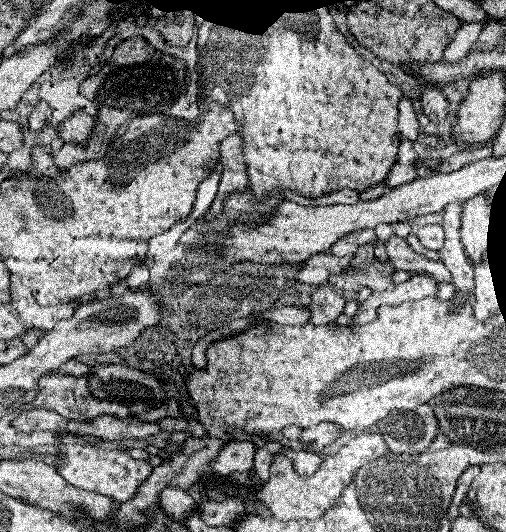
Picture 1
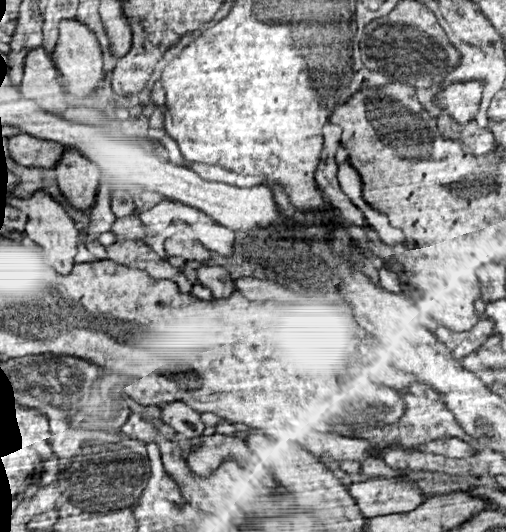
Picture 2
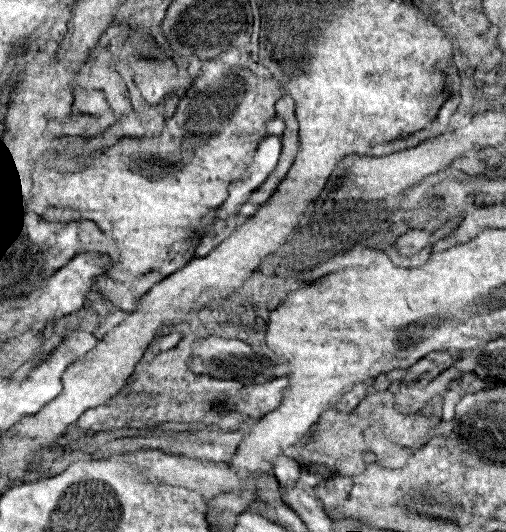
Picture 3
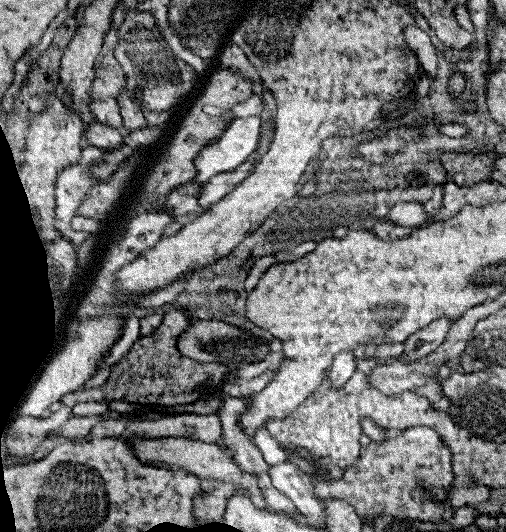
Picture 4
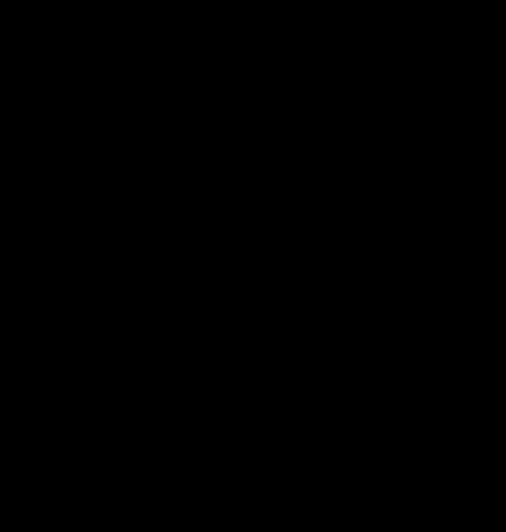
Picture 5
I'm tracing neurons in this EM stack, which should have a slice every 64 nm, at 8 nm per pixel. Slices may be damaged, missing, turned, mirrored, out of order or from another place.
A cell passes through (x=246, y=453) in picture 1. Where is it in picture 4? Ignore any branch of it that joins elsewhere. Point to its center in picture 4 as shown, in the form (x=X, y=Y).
(x=345, y=363)

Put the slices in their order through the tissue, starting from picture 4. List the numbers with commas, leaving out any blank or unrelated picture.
4, 3, 2, 1

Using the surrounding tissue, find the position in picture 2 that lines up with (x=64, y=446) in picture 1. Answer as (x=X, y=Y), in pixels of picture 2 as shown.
(x=431, y=471)

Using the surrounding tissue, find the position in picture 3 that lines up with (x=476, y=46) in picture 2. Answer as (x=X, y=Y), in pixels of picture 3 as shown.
(x=136, y=24)

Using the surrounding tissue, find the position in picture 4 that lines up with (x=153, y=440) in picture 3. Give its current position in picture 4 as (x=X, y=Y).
(x=135, y=423)

